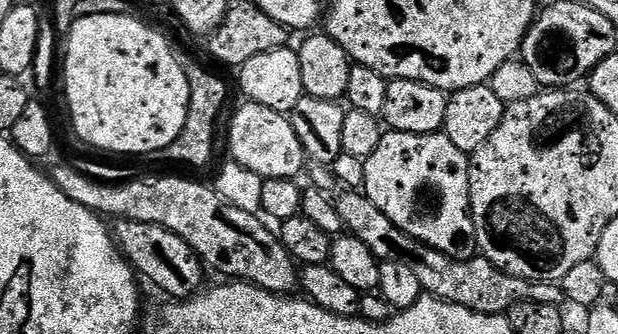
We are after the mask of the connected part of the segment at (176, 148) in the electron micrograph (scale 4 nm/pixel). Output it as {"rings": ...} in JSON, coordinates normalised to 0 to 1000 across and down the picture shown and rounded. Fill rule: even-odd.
{"rings":[[[307,156],[286,159],[291,198],[304,234],[307,302],[304,305],[304,353],[298,353],[298,389],[261,455],[261,476],[275,491],[303,491],[307,503],[327,503],[346,467],[346,416],[353,407],[353,356],[359,347],[359,320],[372,287],[372,263],[346,216],[338,216]]]}

